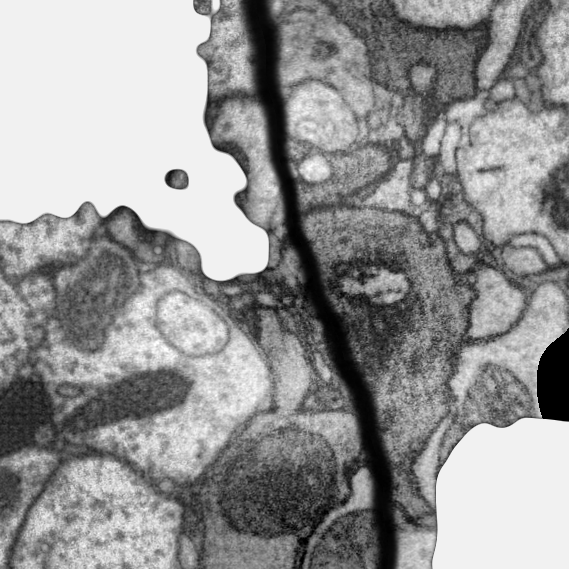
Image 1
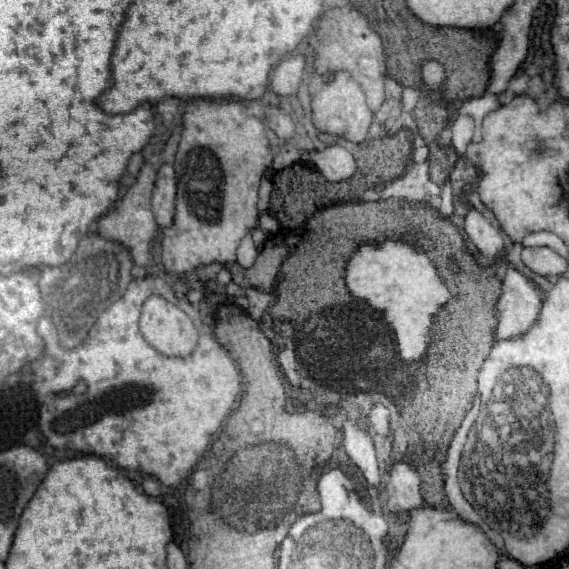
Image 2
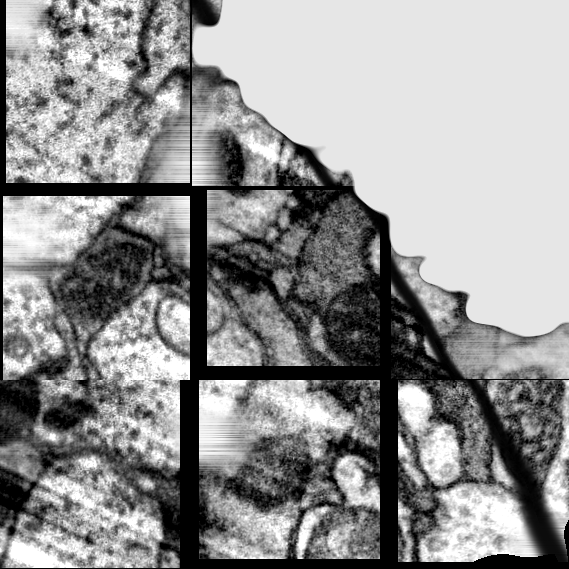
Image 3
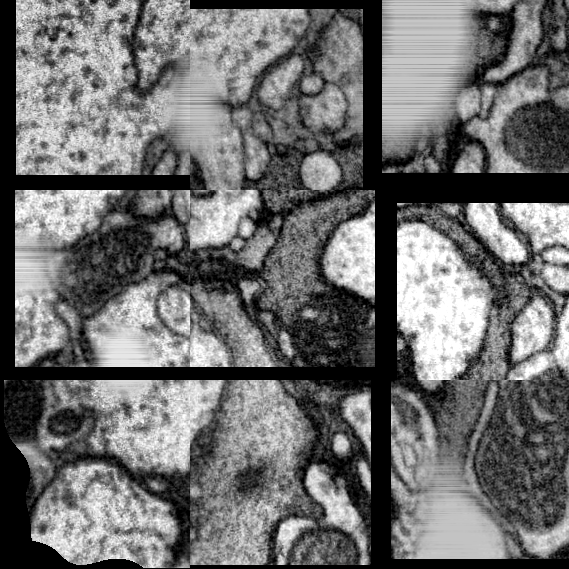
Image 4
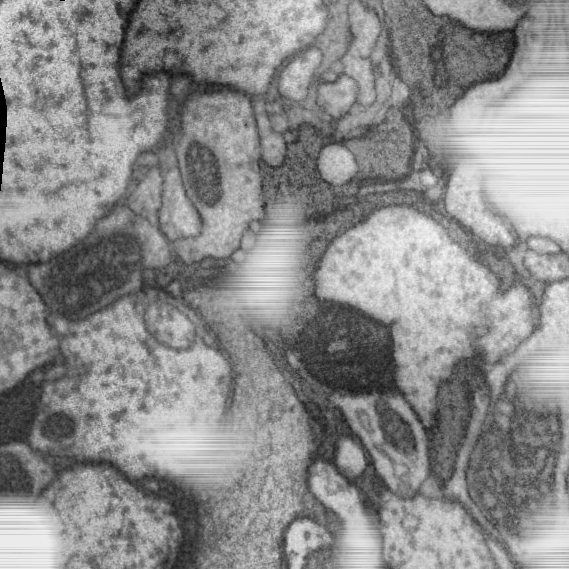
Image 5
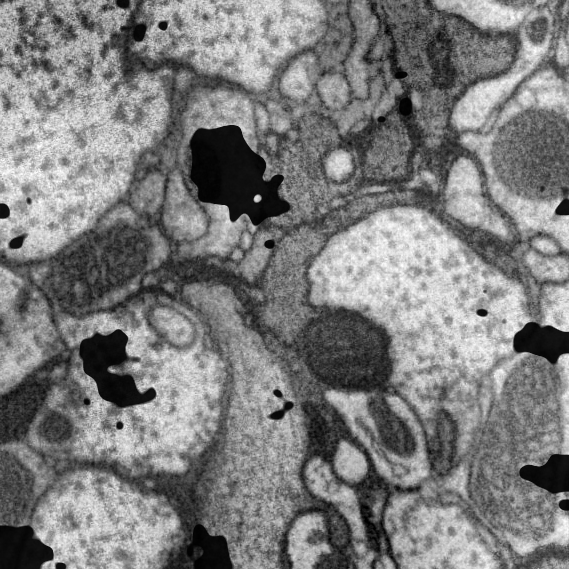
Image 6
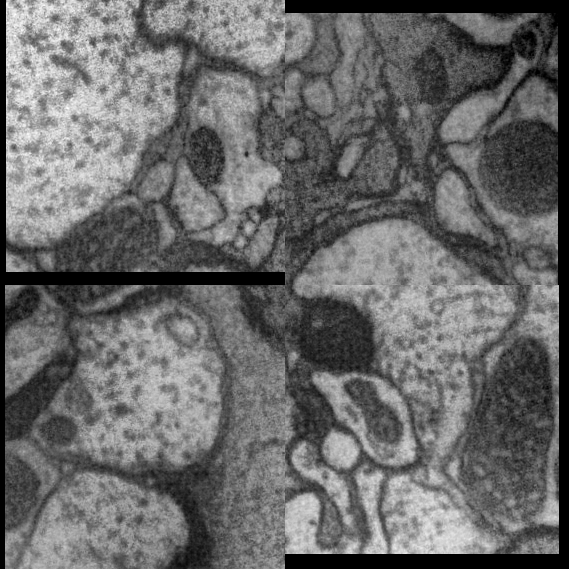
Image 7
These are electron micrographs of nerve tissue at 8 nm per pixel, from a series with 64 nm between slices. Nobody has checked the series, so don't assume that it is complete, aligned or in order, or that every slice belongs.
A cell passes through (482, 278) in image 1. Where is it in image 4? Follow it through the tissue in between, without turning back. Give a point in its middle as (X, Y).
(532, 330)

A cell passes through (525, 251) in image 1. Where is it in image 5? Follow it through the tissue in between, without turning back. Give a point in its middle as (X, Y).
(546, 269)

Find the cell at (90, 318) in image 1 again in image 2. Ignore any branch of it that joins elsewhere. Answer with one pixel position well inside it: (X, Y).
(73, 296)

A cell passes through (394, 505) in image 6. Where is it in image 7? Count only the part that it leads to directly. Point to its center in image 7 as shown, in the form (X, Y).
(430, 538)

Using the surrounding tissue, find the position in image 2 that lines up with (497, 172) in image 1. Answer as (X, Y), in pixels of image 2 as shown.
(509, 170)

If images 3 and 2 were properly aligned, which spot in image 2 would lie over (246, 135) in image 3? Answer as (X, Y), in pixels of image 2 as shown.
(225, 150)

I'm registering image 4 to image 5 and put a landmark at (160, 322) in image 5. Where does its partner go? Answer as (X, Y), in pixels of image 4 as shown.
(174, 309)

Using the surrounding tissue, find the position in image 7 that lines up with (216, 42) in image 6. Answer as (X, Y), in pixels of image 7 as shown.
(221, 29)

